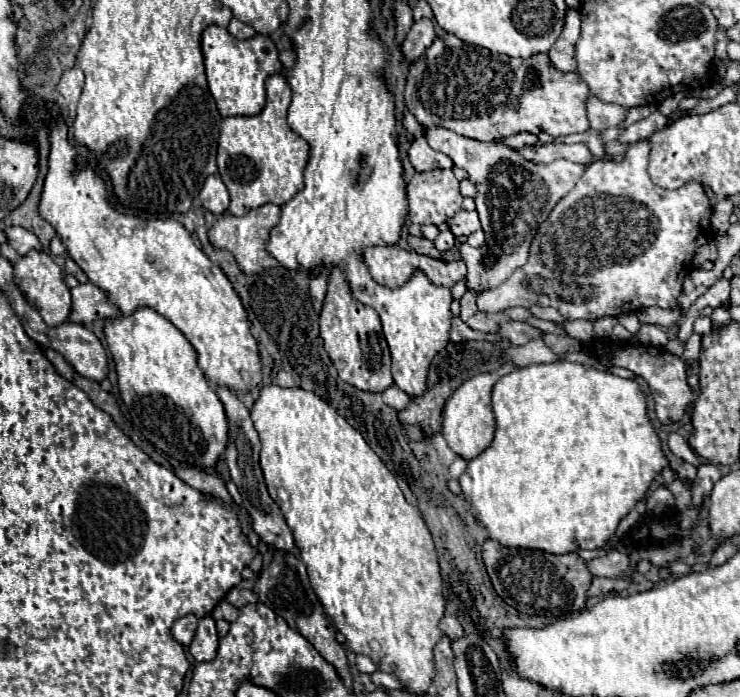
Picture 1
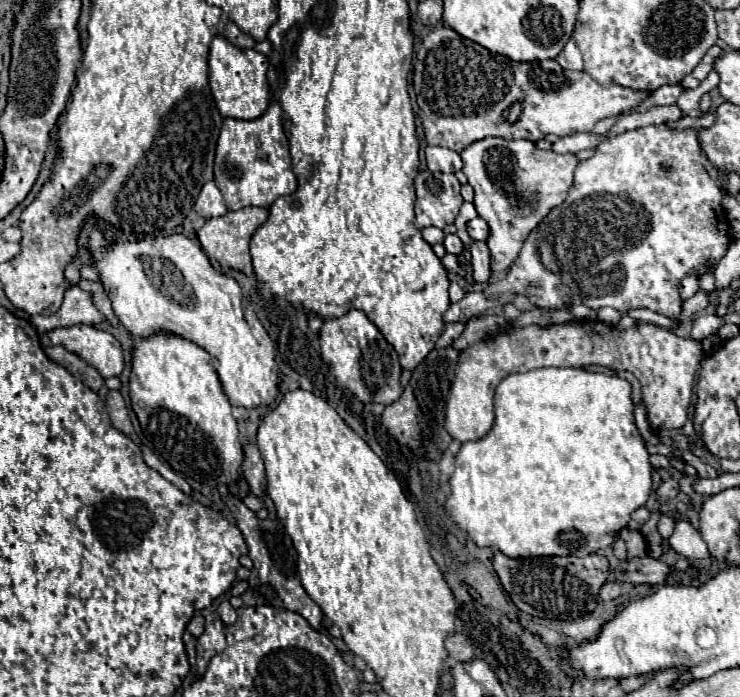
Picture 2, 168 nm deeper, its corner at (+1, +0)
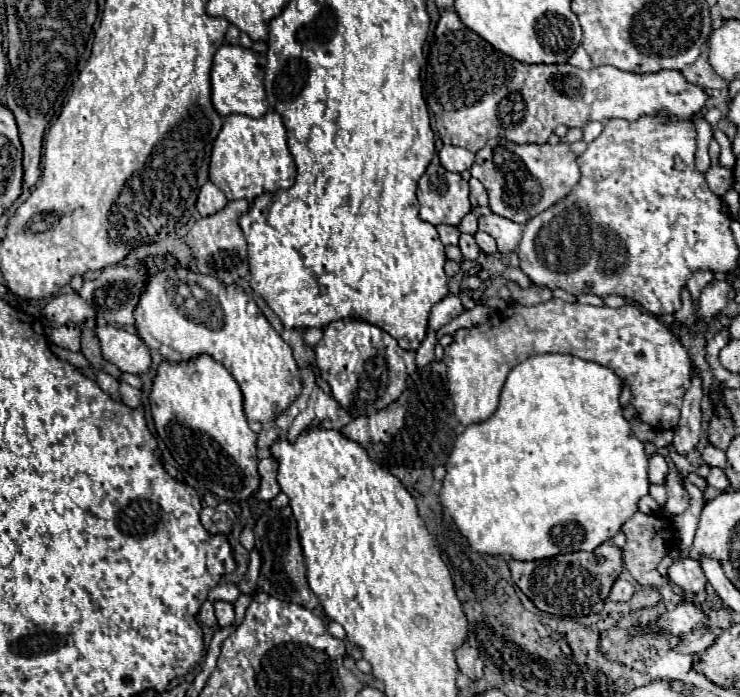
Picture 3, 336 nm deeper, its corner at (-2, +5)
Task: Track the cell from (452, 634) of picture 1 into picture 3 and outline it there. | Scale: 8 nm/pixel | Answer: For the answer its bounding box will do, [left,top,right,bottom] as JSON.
[455,644,483,680]

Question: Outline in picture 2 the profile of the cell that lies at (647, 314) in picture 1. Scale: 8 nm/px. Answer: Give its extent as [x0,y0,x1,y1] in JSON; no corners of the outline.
[682,291,708,317]

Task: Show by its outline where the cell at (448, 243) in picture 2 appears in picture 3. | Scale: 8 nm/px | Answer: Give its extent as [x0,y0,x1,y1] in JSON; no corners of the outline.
[459,234,479,260]

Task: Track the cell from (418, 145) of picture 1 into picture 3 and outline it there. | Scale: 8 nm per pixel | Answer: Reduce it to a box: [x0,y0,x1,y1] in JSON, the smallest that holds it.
[439,146,475,174]

